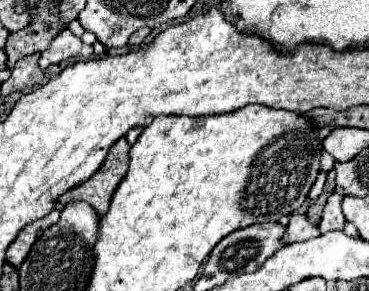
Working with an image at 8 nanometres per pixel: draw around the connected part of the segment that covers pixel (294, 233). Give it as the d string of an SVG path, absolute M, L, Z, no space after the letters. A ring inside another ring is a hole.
M291 214L291 222L283 234L283 244L291 244L291 242L299 242L299 240L309 240L319 236L317 226L313 226L307 216L303 214Z

